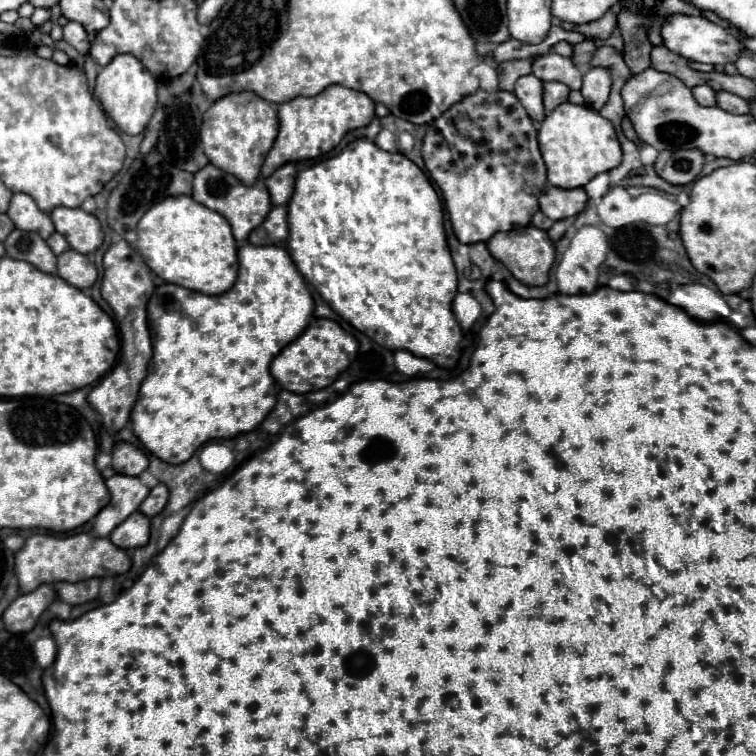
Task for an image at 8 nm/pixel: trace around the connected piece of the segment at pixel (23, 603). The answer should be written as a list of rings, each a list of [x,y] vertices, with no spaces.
[[[41,585],[35,593],[19,595],[3,613],[5,629],[11,633],[27,633],[35,627],[39,615],[55,601],[51,585]]]

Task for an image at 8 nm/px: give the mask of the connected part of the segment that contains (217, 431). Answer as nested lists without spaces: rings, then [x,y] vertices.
[[[245,245],[239,249],[239,277],[233,289],[229,289],[223,295],[203,295],[197,291],[189,291],[183,289],[179,285],[171,285],[171,283],[163,283],[155,289],[155,293],[151,295],[149,303],[147,303],[147,321],[149,321],[149,331],[151,331],[151,341],[153,341],[153,369],[149,371],[149,375],[145,377],[145,381],[141,383],[141,391],[139,391],[139,401],[135,403],[133,411],[131,411],[131,427],[133,433],[137,435],[137,439],[143,443],[143,447],[153,453],[157,459],[169,463],[169,465],[181,465],[185,461],[189,461],[193,457],[193,453],[209,441],[219,441],[219,439],[235,439],[241,433],[249,433],[253,431],[265,417],[267,413],[273,409],[271,405],[271,397],[275,397],[271,393],[273,389],[273,377],[269,373],[269,365],[273,361],[275,355],[279,355],[279,351],[289,345],[291,341],[295,341],[295,337],[299,337],[309,319],[313,315],[313,297],[311,291],[305,285],[305,279],[301,277],[301,273],[295,269],[295,263],[291,261],[289,253],[283,247],[275,247],[275,245],[263,245],[263,247],[255,247],[255,245]]]

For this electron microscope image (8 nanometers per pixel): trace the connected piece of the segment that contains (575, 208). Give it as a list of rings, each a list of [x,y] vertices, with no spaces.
[[[547,185],[539,197],[541,211],[553,221],[577,215],[579,211],[585,209],[585,203],[587,203],[587,193],[581,187],[561,189],[555,185]]]

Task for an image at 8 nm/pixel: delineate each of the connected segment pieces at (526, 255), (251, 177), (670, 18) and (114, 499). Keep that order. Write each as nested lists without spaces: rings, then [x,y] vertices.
[[[527,225],[523,229],[513,229],[507,233],[495,233],[487,241],[489,253],[501,261],[521,283],[525,285],[545,285],[549,281],[549,269],[555,261],[555,247],[553,241],[547,237],[547,231]]]
[[[231,93],[215,101],[203,115],[203,125],[199,131],[201,145],[209,161],[219,165],[225,173],[239,177],[243,185],[253,185],[261,175],[265,155],[269,153],[279,131],[277,109],[279,107],[275,103],[267,103],[253,93]]]
[[[673,13],[665,17],[665,21],[661,23],[661,37],[665,41],[663,45],[675,55],[685,57],[687,61],[699,61],[711,65],[723,65],[727,61],[735,61],[735,57],[739,57],[739,49],[743,49],[743,45],[729,33],[725,33],[723,27],[707,21],[705,17],[689,17],[683,13]]]
[[[113,475],[105,481],[111,501],[97,513],[93,521],[93,537],[109,537],[109,533],[123,523],[131,513],[139,511],[139,505],[149,495],[149,489],[141,483],[139,477],[127,475]]]

